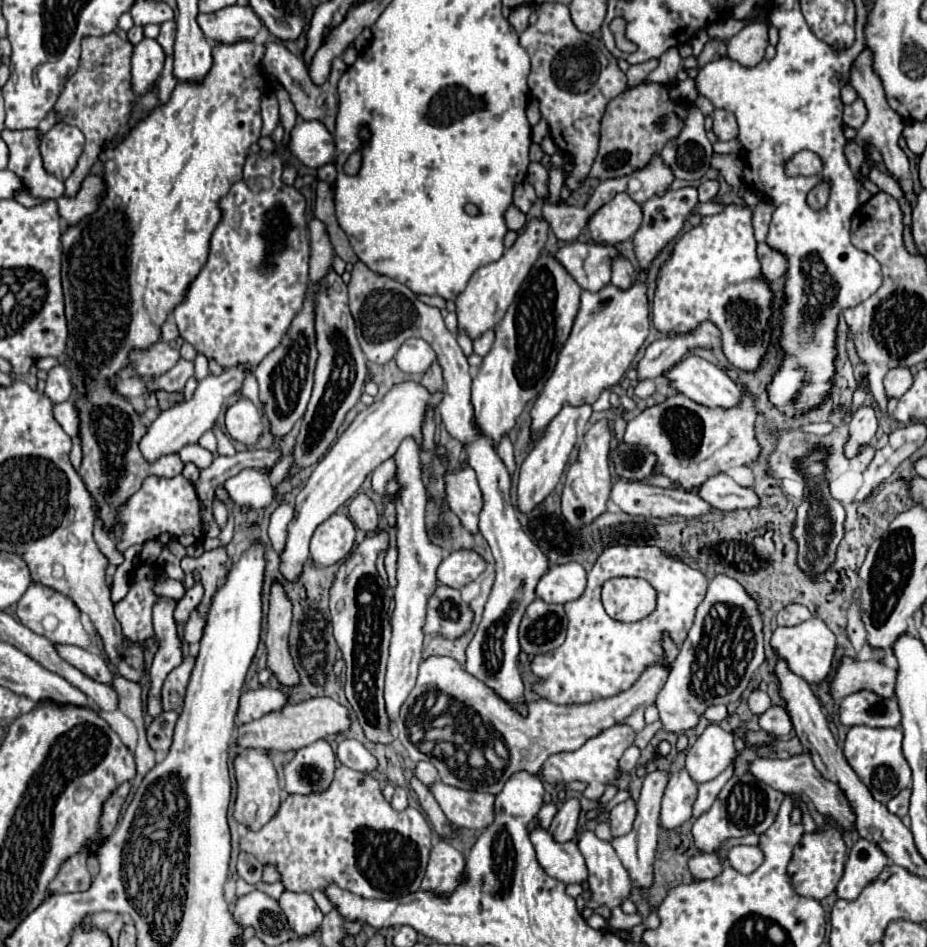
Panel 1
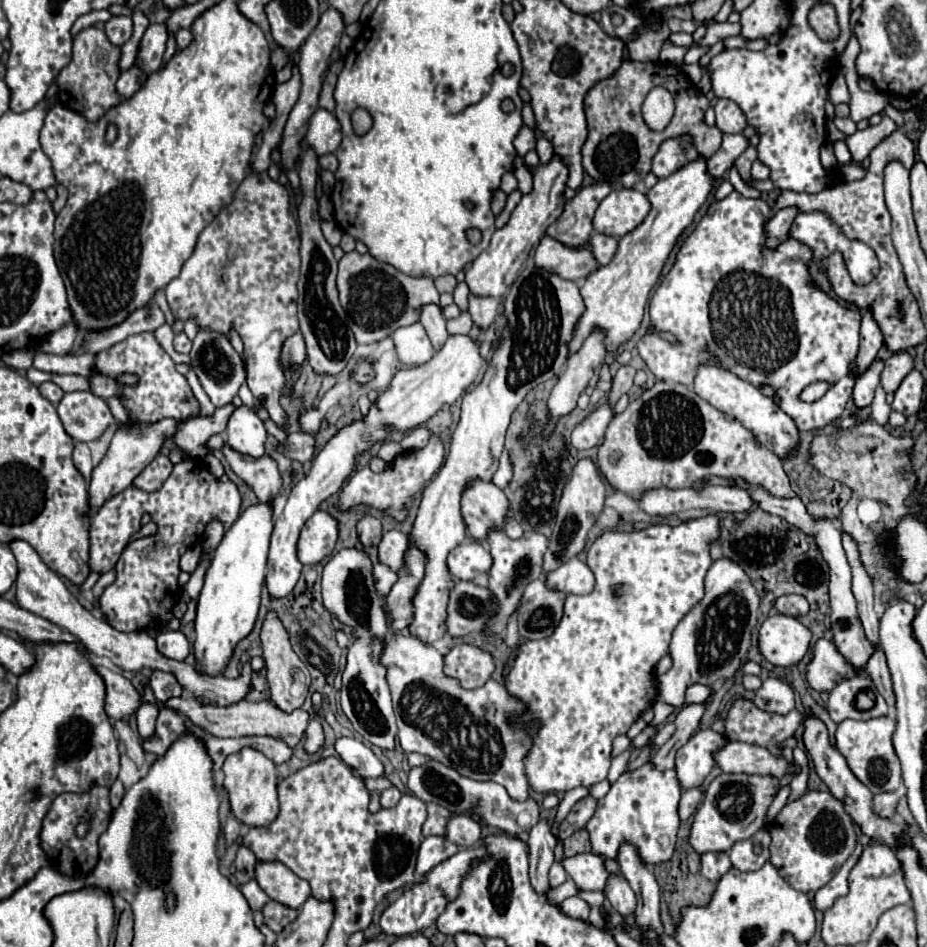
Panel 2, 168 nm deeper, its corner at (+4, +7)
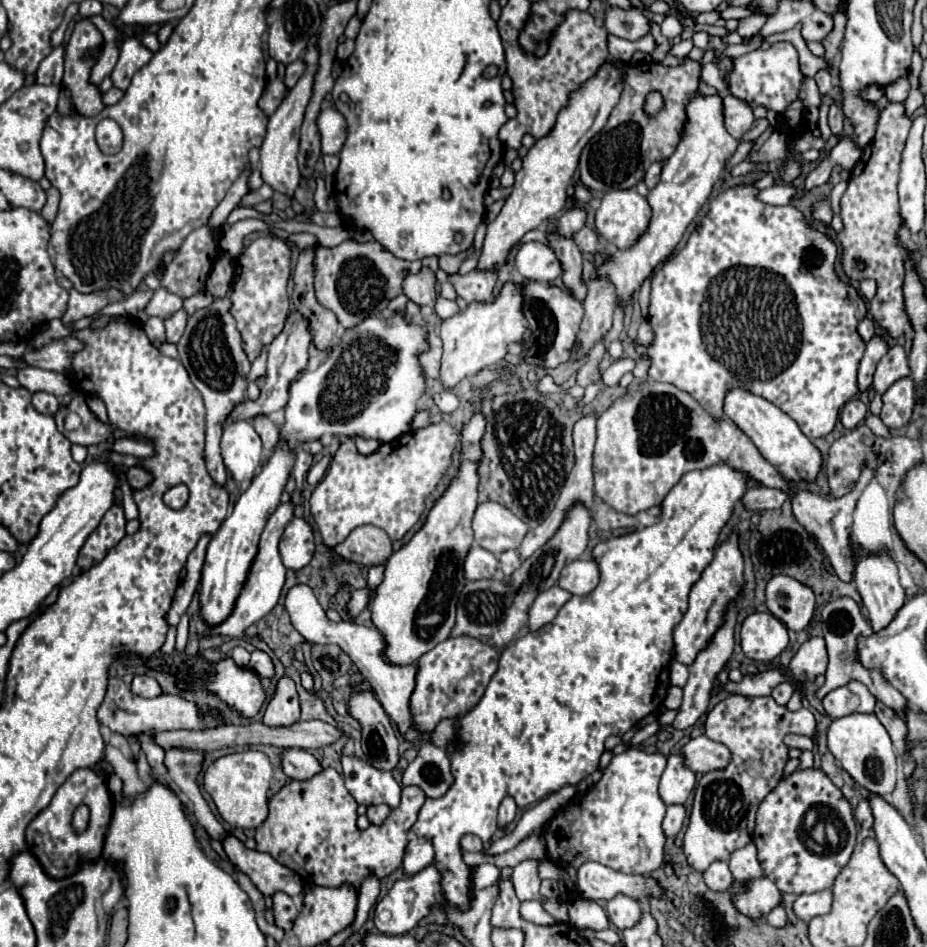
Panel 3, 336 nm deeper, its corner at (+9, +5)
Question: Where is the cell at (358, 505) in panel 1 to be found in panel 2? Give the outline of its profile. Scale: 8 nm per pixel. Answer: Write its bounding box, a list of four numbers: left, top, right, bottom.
[357,515,381,547]

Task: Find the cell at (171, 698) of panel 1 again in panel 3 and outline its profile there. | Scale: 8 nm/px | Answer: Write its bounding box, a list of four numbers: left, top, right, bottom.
[130,675,162,699]

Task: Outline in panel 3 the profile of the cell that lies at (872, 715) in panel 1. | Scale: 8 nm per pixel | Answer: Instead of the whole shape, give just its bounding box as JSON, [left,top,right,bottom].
[822,681,876,719]

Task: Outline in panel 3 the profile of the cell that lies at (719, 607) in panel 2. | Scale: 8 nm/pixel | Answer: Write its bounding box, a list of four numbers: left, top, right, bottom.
[674,531,744,665]

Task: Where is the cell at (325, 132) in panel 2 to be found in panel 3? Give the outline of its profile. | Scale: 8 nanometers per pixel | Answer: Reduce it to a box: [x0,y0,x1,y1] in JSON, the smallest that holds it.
[318,107,348,155]

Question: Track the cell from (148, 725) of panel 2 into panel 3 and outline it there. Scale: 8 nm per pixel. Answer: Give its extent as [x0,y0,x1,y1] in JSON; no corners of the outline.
[140,731,170,787]

